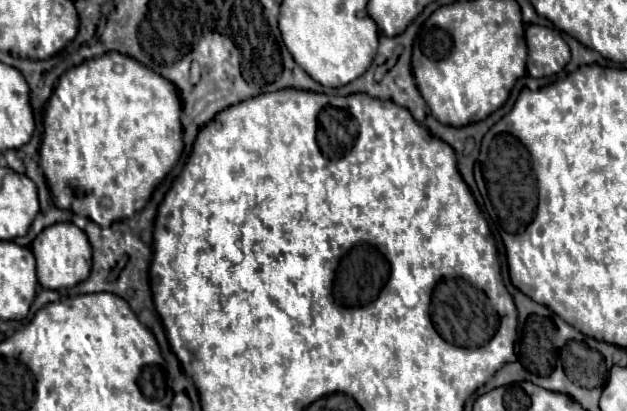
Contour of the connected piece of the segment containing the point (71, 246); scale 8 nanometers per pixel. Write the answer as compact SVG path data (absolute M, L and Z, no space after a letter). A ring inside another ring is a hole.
M54 223L46 227L34 241L32 253L38 263L38 283L44 289L66 289L74 287L82 279L90 275L92 267L92 251L86 239L86 233L78 229L74 223Z

